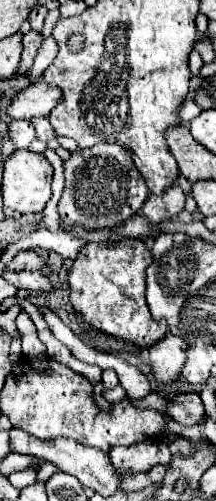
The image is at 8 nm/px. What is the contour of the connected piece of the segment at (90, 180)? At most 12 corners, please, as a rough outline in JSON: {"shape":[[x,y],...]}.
{"shape":[[120,144],[64,162],[66,226],[116,226],[148,186]]}

